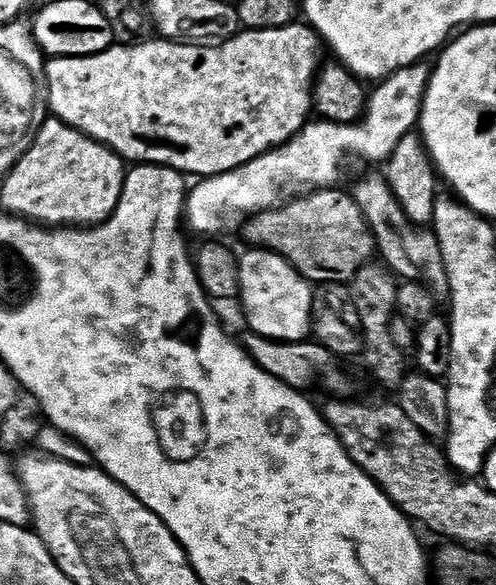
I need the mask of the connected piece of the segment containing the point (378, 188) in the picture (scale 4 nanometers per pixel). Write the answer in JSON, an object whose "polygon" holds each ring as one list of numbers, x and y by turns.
{"polygon":[[378,174,360,181,352,189,352,197,371,226,377,253,388,270,403,281,421,282,437,299,447,299,450,294,449,282,437,238,431,229,410,223,385,177]]}

